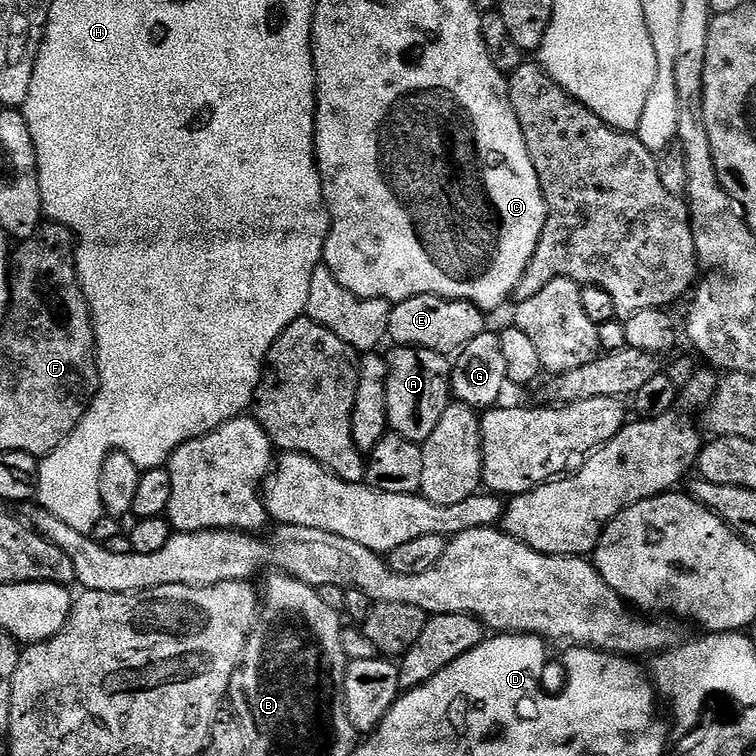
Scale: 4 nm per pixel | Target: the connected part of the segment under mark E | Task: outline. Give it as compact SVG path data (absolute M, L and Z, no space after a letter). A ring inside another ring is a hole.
M445 296L406 298L392 304L387 339L389 341L393 340L391 343L401 348L425 348L435 352L455 354L461 348L465 348L470 342L474 342L474 338L478 338L478 334L482 334L486 330L484 316L485 313L477 304L471 304L465 300L448 300Z

